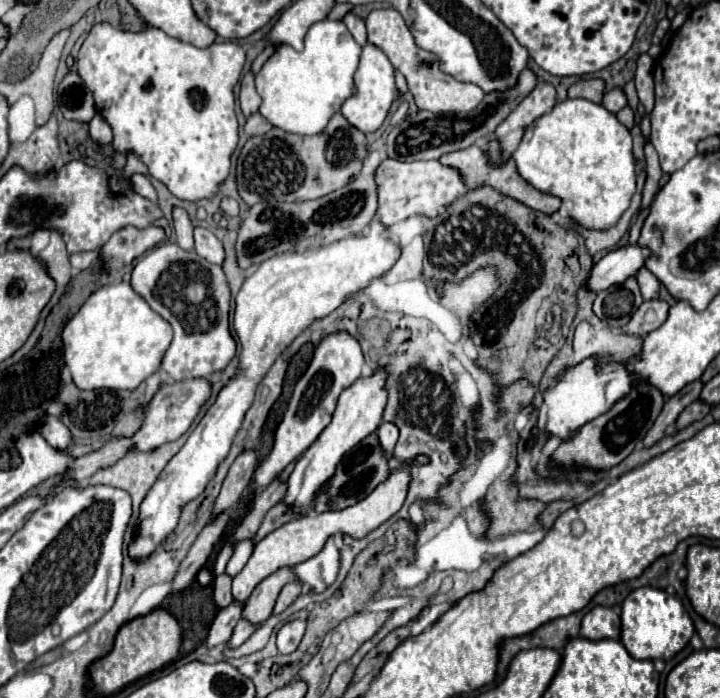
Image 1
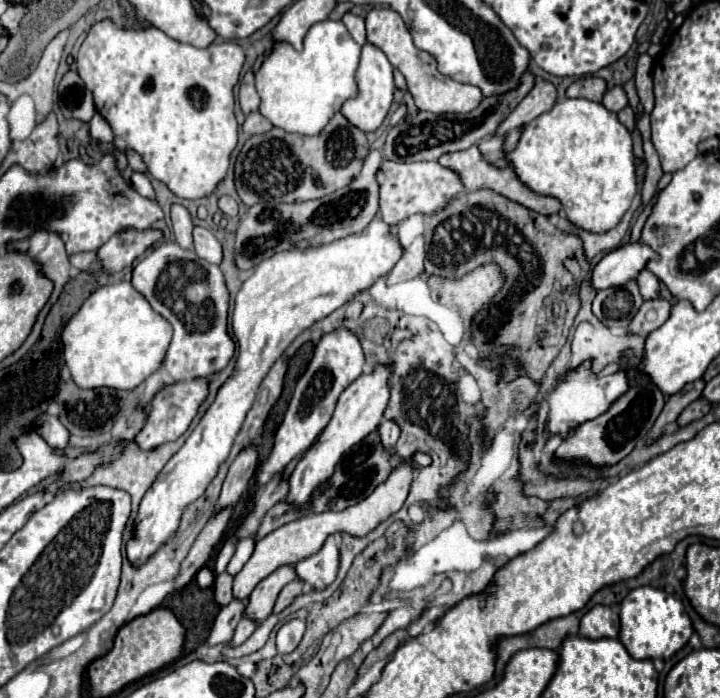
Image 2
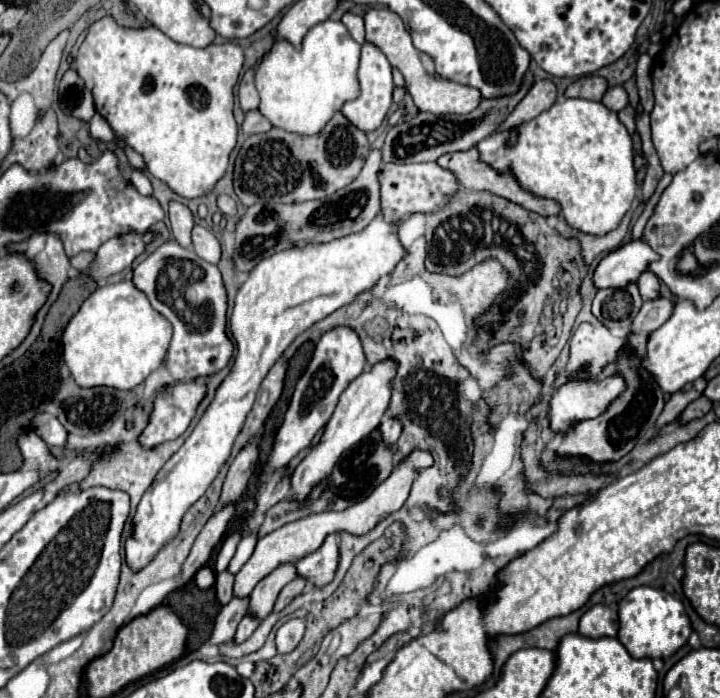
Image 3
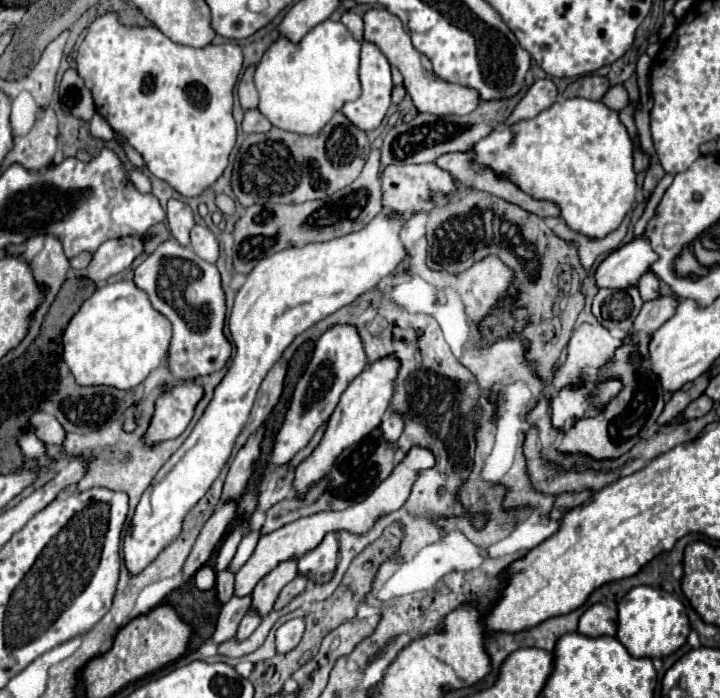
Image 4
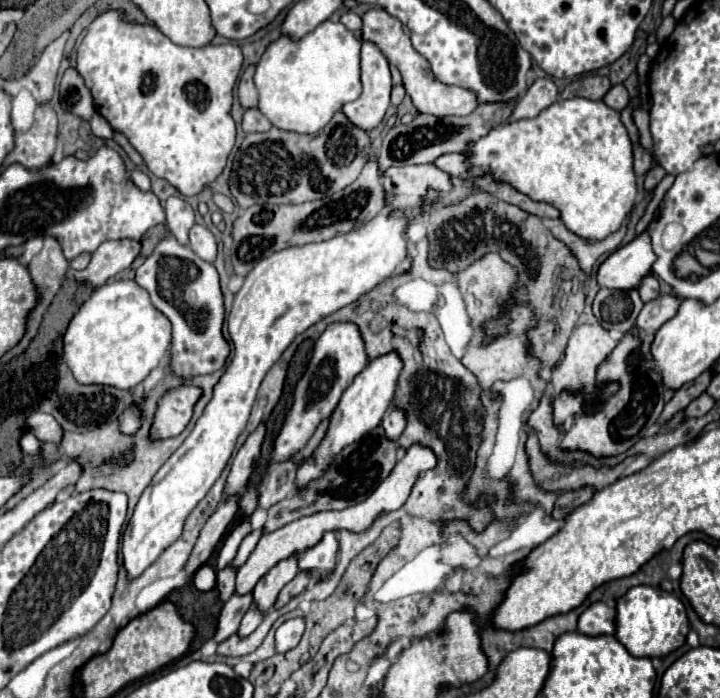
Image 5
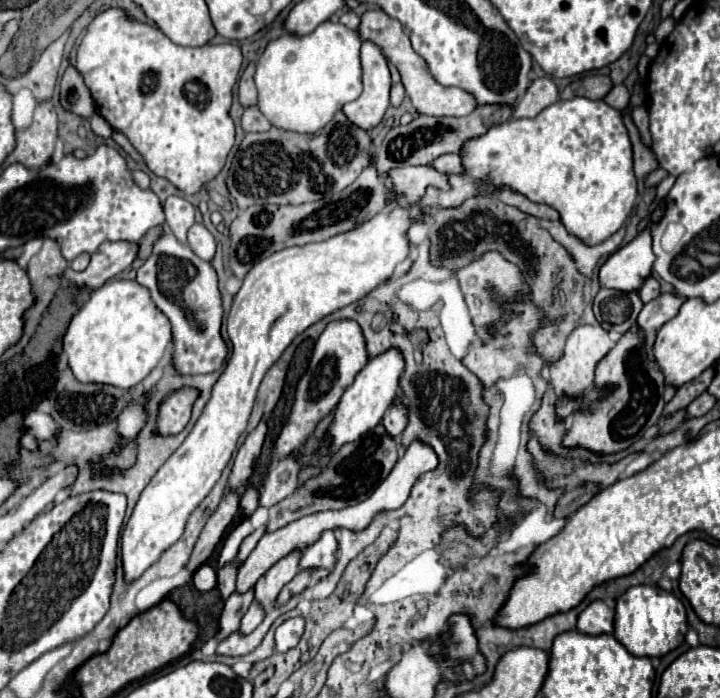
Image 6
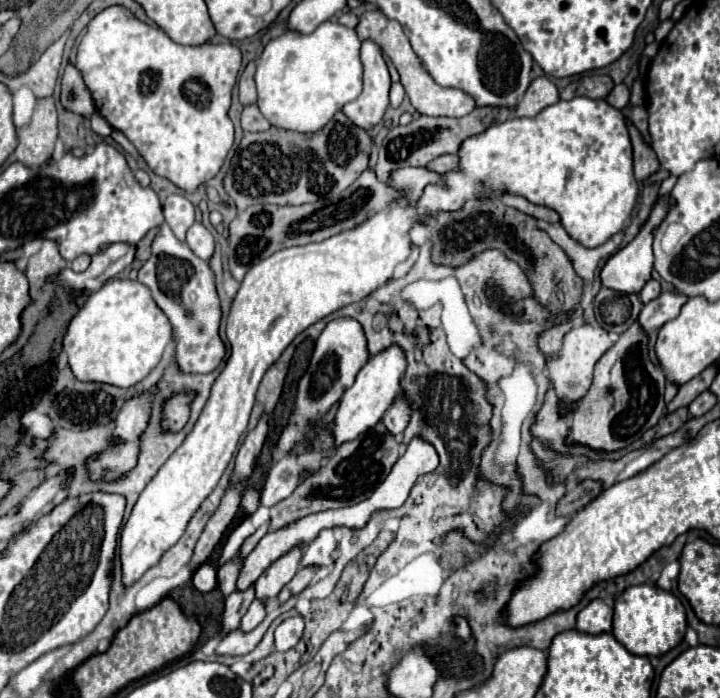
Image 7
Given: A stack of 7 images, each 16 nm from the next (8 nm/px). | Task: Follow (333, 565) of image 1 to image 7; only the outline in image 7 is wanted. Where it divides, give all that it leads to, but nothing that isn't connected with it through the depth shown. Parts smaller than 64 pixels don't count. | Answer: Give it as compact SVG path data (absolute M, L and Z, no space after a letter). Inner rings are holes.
M324 530L324 532L320 532L320 536L314 542L310 542L304 548L300 564L302 564L302 568L332 566L334 564L334 558L332 558L334 550L336 550L336 538L334 538L332 530Z

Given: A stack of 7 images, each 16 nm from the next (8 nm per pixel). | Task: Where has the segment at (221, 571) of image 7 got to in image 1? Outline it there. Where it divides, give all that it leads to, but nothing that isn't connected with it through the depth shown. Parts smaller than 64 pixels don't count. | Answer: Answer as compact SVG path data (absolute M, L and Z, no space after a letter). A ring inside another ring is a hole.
M228 574L214 578L214 602L216 602L218 608L226 608L228 604L232 604L230 582L232 582L232 578Z

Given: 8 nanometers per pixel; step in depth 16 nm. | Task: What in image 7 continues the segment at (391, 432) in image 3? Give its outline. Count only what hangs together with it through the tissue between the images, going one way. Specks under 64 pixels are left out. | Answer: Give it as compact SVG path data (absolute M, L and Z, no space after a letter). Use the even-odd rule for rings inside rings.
M396 398L394 404L388 408L388 412L384 414L382 422L388 428L388 432L392 432L392 436L404 432L406 424L408 424L408 416L410 416L410 406L404 402L404 398Z

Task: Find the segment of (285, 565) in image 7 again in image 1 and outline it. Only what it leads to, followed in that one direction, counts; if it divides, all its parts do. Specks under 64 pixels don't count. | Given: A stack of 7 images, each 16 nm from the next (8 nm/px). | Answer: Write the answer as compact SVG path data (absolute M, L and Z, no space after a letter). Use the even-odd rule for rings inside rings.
M280 568L278 572L274 572L272 576L264 578L256 590L252 592L252 596L246 600L242 618L248 620L250 624L254 624L256 628L264 624L264 620L268 620L268 616L272 614L272 608L276 604L278 592L282 590L284 584L292 582L294 574L292 568Z

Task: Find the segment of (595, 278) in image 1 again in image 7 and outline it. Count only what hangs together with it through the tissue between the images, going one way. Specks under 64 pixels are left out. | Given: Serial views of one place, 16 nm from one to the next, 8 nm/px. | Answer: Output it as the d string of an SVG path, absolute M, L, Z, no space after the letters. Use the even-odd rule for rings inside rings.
M664 196L658 200L658 204L654 206L652 214L650 214L650 220L646 222L646 226L638 232L638 236L624 248L620 248L616 254L612 254L606 264L602 266L600 270L600 282L602 286L606 288L612 288L612 290L618 290L618 292L640 292L642 286L646 284L646 280L650 278L650 272L652 272L652 264L654 264L654 254L652 254L652 230L664 220L666 216L666 210L668 210L668 204L670 204L670 198Z

